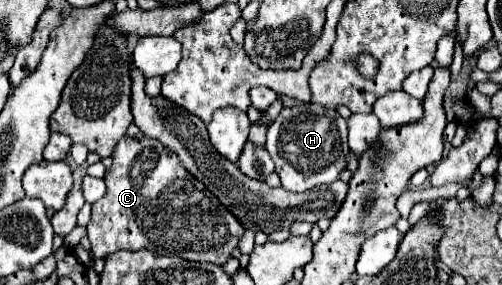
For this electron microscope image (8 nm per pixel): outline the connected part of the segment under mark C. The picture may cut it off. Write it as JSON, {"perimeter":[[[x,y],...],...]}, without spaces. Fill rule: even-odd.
{"perimeter":[[[149,137],[129,141],[123,139],[113,149],[111,161],[111,169],[107,169],[103,177],[107,193],[97,203],[93,203],[93,215],[87,225],[91,253],[95,257],[107,257],[109,253],[115,253],[119,249],[149,249],[159,255],[181,255],[187,261],[205,261],[215,265],[227,263],[231,251],[237,247],[243,235],[243,227],[199,179],[195,179],[189,171],[185,171],[185,167],[181,167],[181,161],[173,151],[167,151],[157,139]]]}

